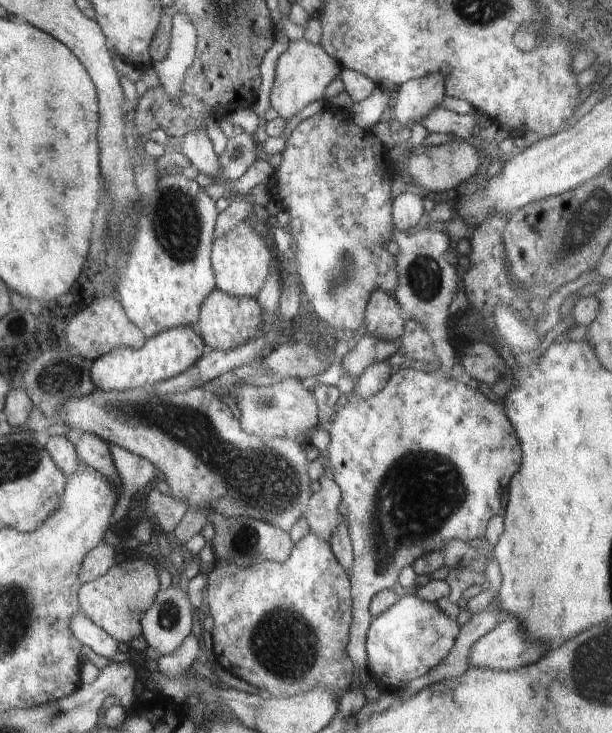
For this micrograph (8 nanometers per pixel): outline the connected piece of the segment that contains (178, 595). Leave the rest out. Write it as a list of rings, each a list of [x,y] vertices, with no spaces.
[[[172,585],[165,590],[160,589],[152,606],[143,614],[141,620],[142,636],[147,642],[147,646],[154,648],[161,655],[169,655],[180,648],[186,637],[192,632],[192,608],[187,587],[181,585],[174,588]]]

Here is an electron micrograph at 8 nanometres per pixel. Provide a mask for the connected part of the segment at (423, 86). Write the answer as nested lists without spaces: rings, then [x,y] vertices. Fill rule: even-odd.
[[[440,74],[426,76],[416,82],[405,82],[398,89],[398,97],[395,98],[392,109],[395,125],[410,129],[416,122],[421,122],[442,106],[442,98],[444,98],[444,82]]]

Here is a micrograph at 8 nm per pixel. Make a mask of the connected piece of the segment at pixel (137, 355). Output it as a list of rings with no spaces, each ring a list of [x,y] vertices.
[[[183,326],[146,338],[139,349],[121,346],[104,354],[93,362],[92,379],[100,391],[151,388],[154,384],[168,381],[186,372],[204,352],[204,342],[196,328]]]

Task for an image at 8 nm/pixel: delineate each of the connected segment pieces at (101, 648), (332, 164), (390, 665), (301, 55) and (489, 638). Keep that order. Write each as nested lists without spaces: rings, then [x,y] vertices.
[[[78,614],[78,618],[74,618],[72,626],[74,626],[74,634],[78,634],[78,638],[82,638],[82,642],[86,642],[86,646],[90,650],[94,650],[96,654],[109,659],[118,652],[117,642],[114,638],[98,625],[92,624],[90,618],[86,618],[84,614]]]
[[[330,108],[330,110],[322,109],[295,125],[292,134],[285,139],[285,149],[281,153],[282,162],[275,169],[275,174],[269,187],[272,201],[276,205],[279,205],[281,210],[285,209],[291,216],[287,230],[292,236],[293,243],[291,244],[291,250],[295,256],[295,269],[297,270],[296,274],[300,287],[304,288],[304,294],[306,294],[306,298],[308,298],[308,302],[310,303],[309,308],[320,323],[334,326],[338,330],[352,330],[354,332],[362,324],[366,324],[365,308],[367,307],[370,295],[380,289],[385,293],[394,295],[394,290],[397,287],[396,257],[388,253],[383,246],[384,242],[389,242],[392,239],[393,230],[395,229],[391,213],[391,206],[395,198],[390,195],[390,178],[384,178],[384,172],[382,174],[378,172],[378,166],[380,166],[378,156],[372,154],[364,146],[364,132],[362,132],[362,128],[356,130],[356,124],[354,124],[349,112],[342,112],[342,110],[336,110],[336,108]]]
[[[416,595],[399,598],[388,610],[375,616],[370,623],[366,641],[368,670],[374,672],[376,669],[374,680],[380,688],[404,691],[409,682],[428,674],[448,656],[458,633],[456,619],[444,614],[436,604],[420,600]]]
[[[304,38],[296,41],[289,40],[289,47],[277,60],[275,66],[275,79],[271,88],[271,107],[287,121],[298,114],[308,104],[323,100],[324,92],[332,80],[342,69],[338,61],[335,61],[320,46],[307,42]]]
[[[502,617],[490,632],[473,644],[469,664],[510,672],[540,660],[540,648],[542,646],[530,645],[527,642],[519,621]]]

